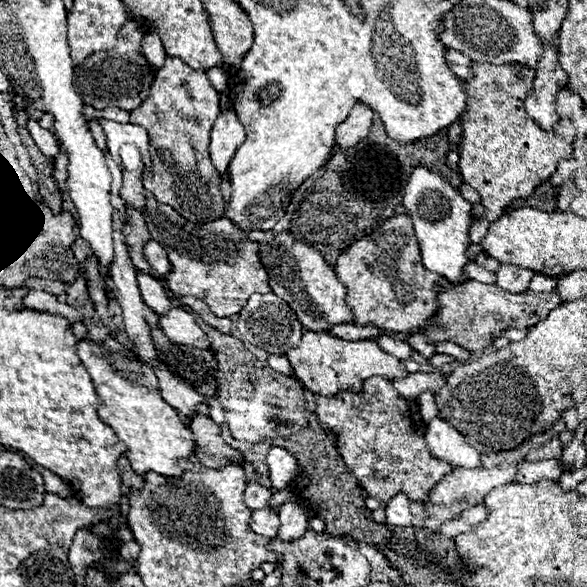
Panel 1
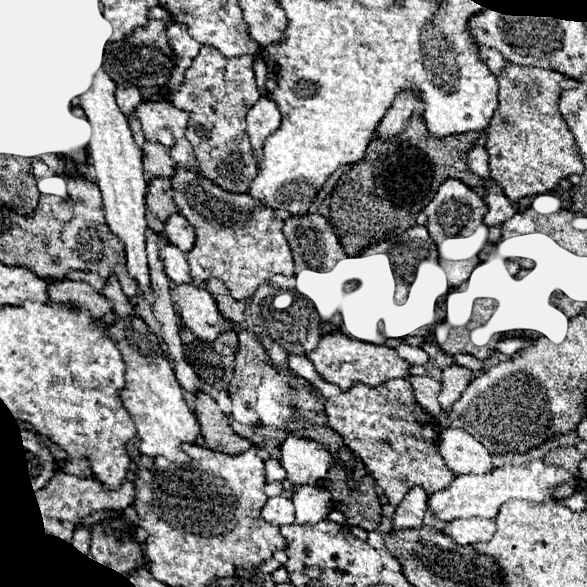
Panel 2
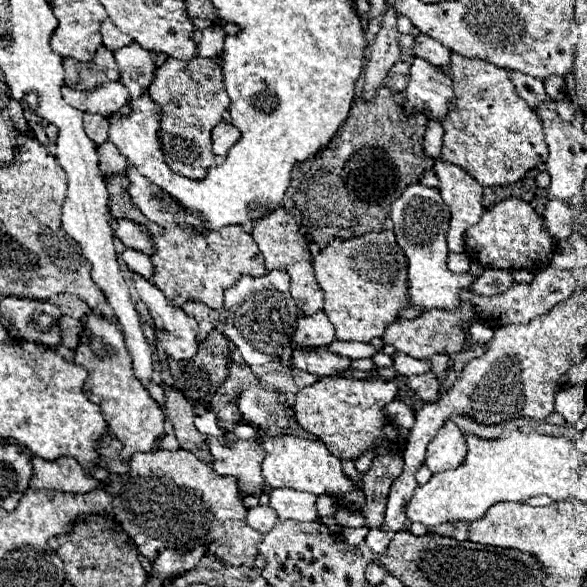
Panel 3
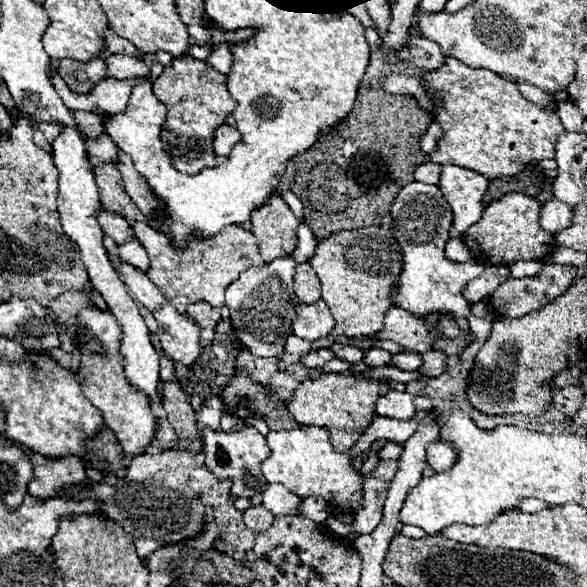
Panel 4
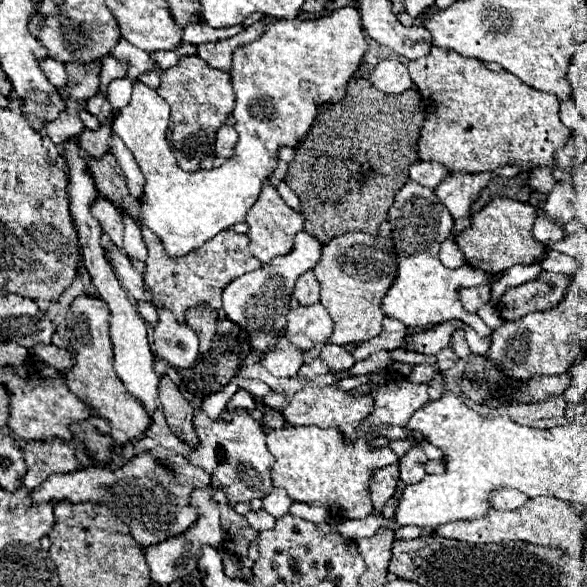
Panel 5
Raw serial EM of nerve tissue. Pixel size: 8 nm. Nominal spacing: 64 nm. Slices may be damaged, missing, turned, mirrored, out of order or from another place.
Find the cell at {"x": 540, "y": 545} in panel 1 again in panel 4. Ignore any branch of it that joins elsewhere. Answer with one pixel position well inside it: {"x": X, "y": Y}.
{"x": 572, "y": 536}

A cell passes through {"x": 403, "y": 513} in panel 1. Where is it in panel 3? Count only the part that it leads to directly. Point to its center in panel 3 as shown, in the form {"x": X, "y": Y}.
{"x": 520, "y": 373}

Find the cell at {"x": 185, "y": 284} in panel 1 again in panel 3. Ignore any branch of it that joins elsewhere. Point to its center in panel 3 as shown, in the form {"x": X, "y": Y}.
{"x": 189, "y": 264}

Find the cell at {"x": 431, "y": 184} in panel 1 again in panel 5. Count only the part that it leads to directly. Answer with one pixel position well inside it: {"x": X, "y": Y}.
{"x": 425, "y": 294}

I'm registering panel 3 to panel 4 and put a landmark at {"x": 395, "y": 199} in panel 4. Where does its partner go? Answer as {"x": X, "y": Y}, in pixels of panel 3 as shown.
{"x": 394, "y": 203}

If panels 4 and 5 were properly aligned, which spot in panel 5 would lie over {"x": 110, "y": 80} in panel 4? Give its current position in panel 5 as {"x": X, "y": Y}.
{"x": 112, "y": 79}

